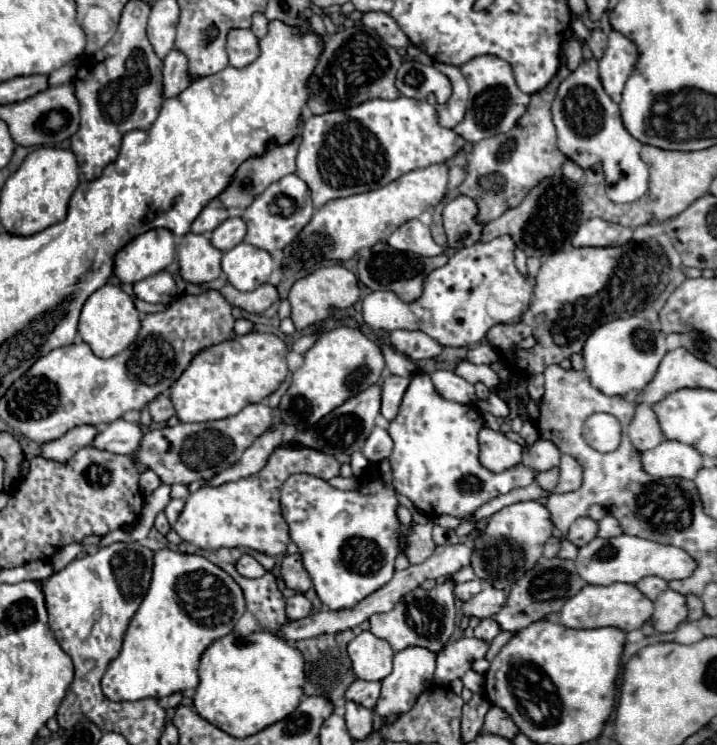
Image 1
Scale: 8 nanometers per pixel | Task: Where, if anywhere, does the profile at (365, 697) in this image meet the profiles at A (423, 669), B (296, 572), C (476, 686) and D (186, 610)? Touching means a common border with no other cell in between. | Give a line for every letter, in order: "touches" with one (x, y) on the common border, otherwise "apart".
A: touches (378, 695)
B: apart
C: apart
D: apart

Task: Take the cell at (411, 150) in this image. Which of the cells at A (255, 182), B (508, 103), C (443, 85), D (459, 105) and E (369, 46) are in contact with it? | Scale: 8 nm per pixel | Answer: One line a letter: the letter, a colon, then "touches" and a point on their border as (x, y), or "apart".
A: touches (297, 152)
B: touches (457, 133)
C: touches (414, 98)
D: touches (438, 119)
E: touches (356, 105)

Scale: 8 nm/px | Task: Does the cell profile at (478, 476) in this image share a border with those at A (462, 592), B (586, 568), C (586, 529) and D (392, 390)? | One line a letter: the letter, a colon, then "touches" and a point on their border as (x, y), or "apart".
A: apart
B: apart
C: apart
D: touches (401, 400)

